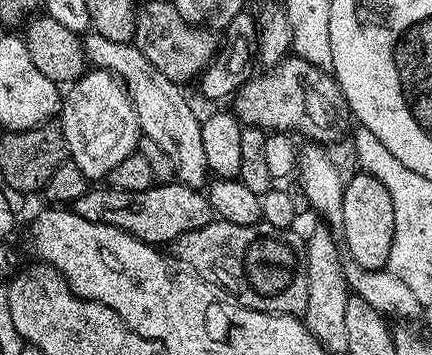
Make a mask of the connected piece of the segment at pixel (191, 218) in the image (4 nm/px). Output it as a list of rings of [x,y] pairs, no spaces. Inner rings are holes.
[[[177,182],[155,183],[153,188],[139,192],[94,186],[73,204],[72,210],[88,222],[116,226],[120,230],[131,232],[137,240],[155,246],[173,245],[180,238],[180,234],[188,234],[188,230],[200,230],[200,226],[208,226],[212,219],[207,193]]]

